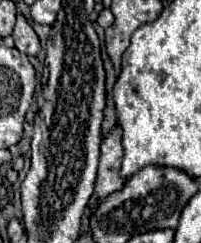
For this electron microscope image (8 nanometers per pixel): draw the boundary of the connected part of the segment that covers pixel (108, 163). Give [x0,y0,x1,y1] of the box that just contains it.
[97,127,125,201]

